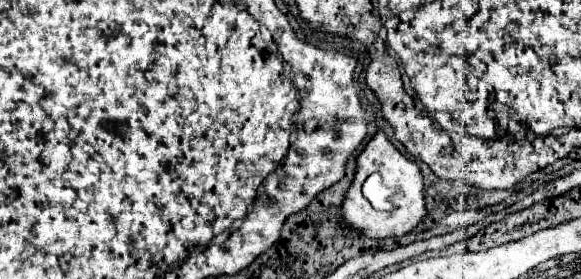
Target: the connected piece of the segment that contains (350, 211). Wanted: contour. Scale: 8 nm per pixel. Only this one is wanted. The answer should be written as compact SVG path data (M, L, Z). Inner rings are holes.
M379 130L375 134L375 138L365 146L365 150L359 154L357 158L357 172L355 172L355 180L345 196L345 202L341 206L341 214L343 220L349 228L353 230L363 230L367 236L371 238L389 238L389 236L403 236L411 230L417 228L417 224L425 218L427 214L427 204L425 204L425 188L423 188L423 176L419 166L405 158L385 136L383 130ZM371 172L381 172L385 180L393 182L399 186L399 192L391 198L391 202L395 204L395 210L391 212L377 212L371 208L371 204L361 196L361 186L365 182L365 178Z

